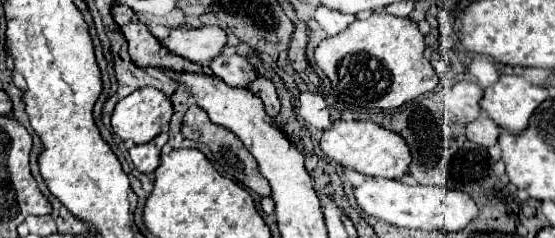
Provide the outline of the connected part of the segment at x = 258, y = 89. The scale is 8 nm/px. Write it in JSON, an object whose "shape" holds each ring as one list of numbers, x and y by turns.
{"shape":[[257,76,257,78,249,84,249,90,263,100,265,112,267,112,271,118,275,118,275,116,279,114,281,104,279,104,277,92,275,92,275,86,273,86,271,80,267,80,267,78,263,78,263,76]]}

